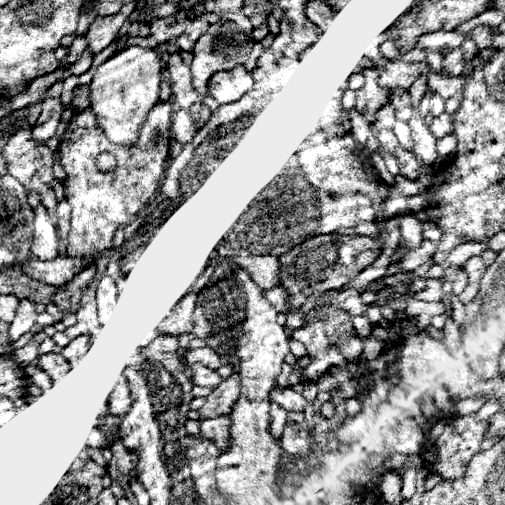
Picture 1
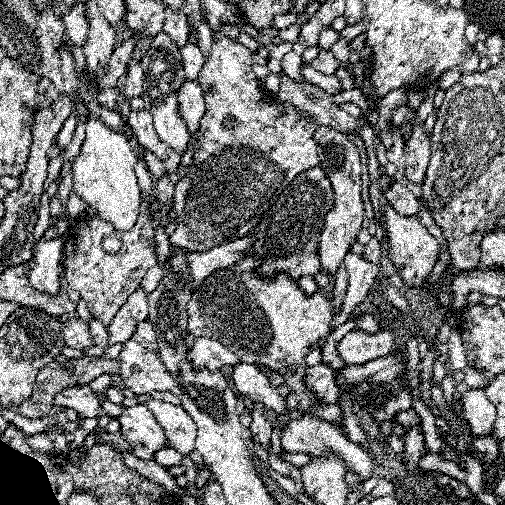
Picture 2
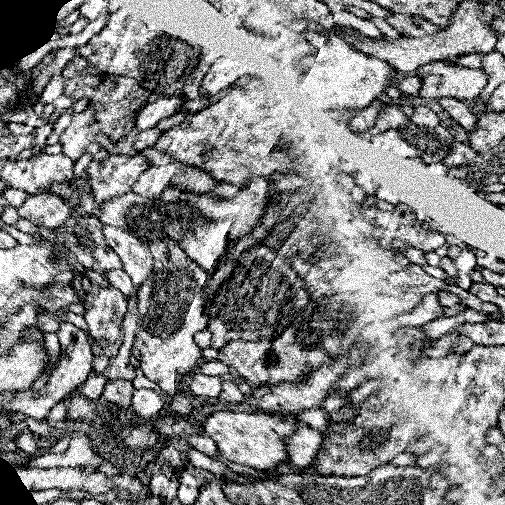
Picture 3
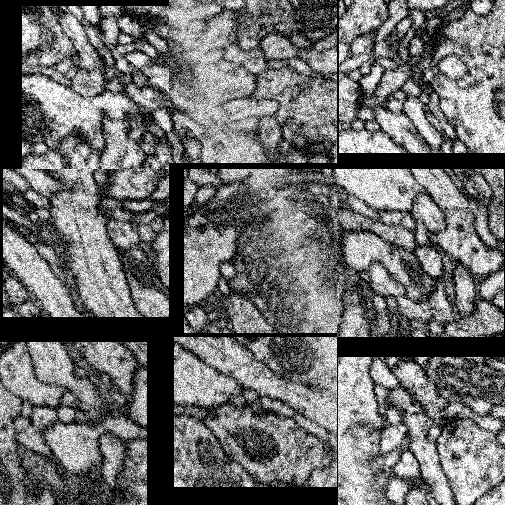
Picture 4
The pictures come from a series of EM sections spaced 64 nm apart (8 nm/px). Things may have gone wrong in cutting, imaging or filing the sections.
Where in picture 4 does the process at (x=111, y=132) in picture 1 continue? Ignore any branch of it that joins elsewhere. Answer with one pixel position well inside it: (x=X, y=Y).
(x=372, y=174)

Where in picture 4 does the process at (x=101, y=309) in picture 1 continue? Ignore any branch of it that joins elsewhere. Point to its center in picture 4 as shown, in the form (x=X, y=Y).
(x=241, y=109)

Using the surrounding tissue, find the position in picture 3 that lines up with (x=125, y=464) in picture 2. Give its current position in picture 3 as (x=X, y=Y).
(x=11, y=157)

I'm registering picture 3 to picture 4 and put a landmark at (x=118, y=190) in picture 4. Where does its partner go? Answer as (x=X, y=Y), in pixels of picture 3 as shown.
(x=94, y=351)

